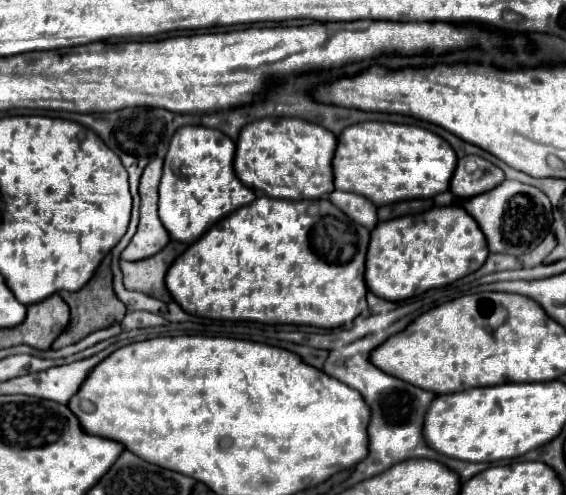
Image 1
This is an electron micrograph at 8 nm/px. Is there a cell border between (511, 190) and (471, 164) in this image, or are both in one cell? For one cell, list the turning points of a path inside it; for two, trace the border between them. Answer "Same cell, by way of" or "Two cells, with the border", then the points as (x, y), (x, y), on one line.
Two cells, with the border (449, 190), (456, 197), (470, 198), (480, 193), (487, 193), (490, 189), (494, 189), (496, 185), (500, 185), (505, 179)

